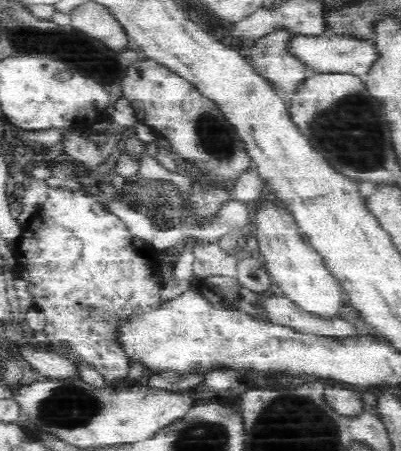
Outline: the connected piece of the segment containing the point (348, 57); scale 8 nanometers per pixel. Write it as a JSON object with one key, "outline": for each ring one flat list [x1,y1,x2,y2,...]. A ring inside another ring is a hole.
{"outline":[[330,34,327,36,290,35,283,51,302,66,318,74,346,73,361,77,365,75,377,54,371,39,361,40,348,35]]}

